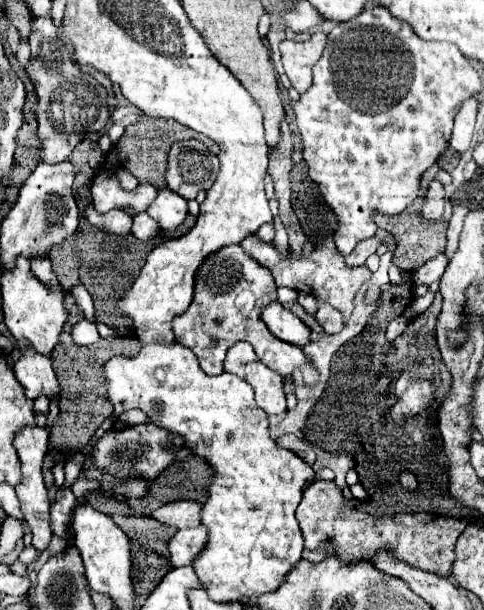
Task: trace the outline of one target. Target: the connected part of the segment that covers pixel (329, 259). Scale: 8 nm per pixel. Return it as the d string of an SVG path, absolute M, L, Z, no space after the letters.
M252 234L240 242L240 246L260 264L270 268L277 287L298 288L300 292L308 292L318 300L324 300L332 304L336 310L342 312L344 322L348 320L352 312L352 300L358 288L372 276L372 272L366 266L352 268L346 264L346 260L336 252L336 244L332 236L322 238L322 242L310 252L310 254L292 254L290 248L286 252L280 252L274 242L264 242L258 238L258 234Z

